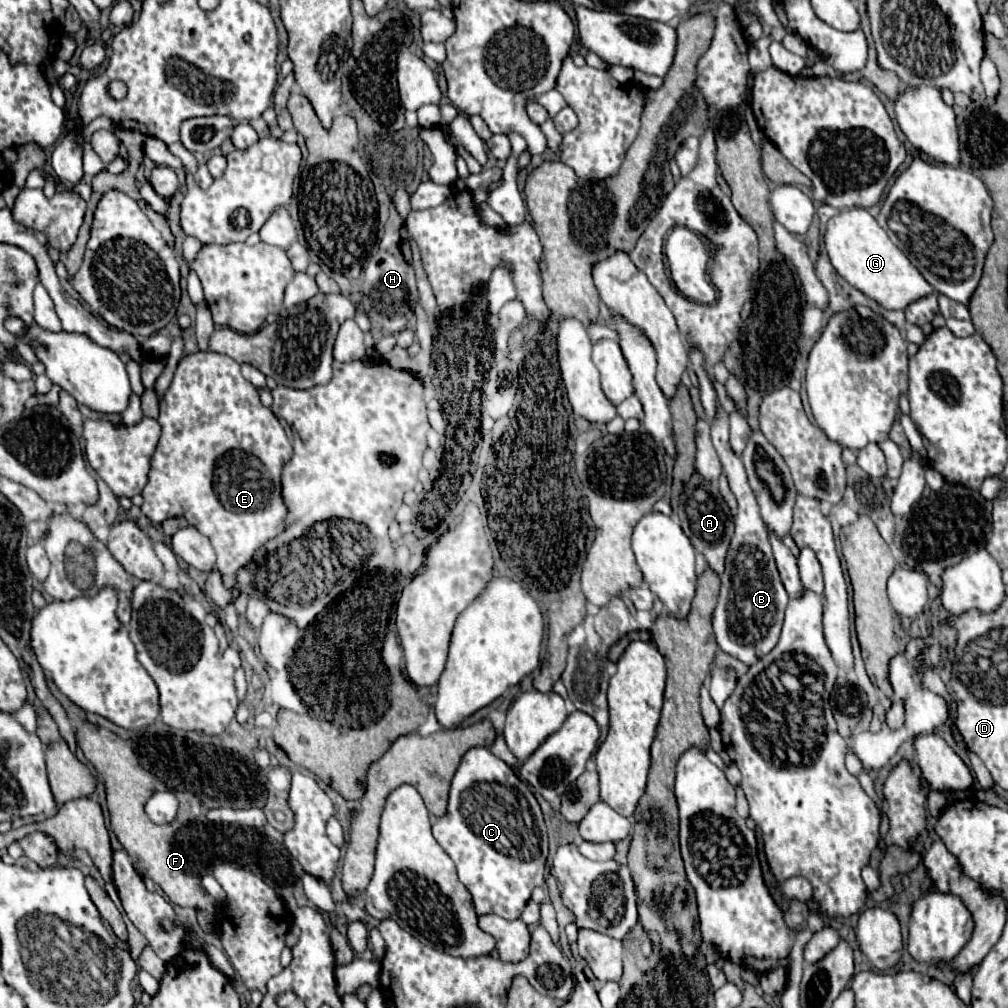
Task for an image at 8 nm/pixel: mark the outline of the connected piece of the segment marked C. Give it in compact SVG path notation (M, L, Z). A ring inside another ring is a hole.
M487 747L469 749L453 777L447 813L433 825L433 837L455 861L459 881L473 897L477 915L495 913L503 919L519 919L533 887L545 887L547 827L529 785L517 777L513 767L497 759Z

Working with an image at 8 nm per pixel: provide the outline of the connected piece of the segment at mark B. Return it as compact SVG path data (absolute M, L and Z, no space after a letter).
M717 407L717 419L713 419L711 423L711 439L721 459L723 473L727 475L731 491L735 493L739 503L739 513L735 517L735 535L727 553L725 573L721 575L721 595L713 613L713 629L717 643L725 653L735 655L747 665L753 665L777 645L789 597L779 579L769 533L759 515L757 499L747 483L745 467L741 463L741 457L737 457L729 447L729 413L721 407Z

